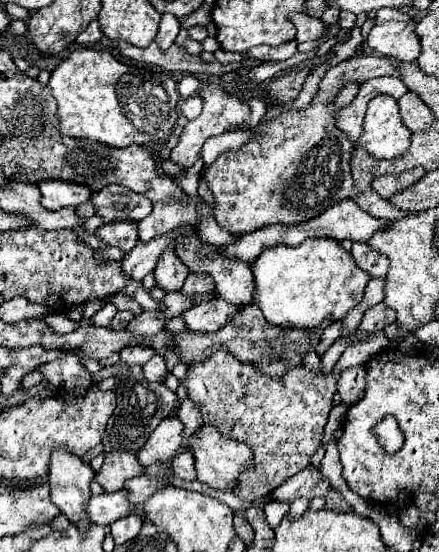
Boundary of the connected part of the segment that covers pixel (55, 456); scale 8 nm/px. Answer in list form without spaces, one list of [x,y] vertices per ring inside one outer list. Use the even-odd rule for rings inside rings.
[[[55,447],[49,461],[49,487],[51,501],[59,507],[67,519],[79,527],[89,527],[85,517],[85,505],[91,497],[89,483],[95,477],[95,471],[83,463],[83,459],[69,453],[65,447]]]

